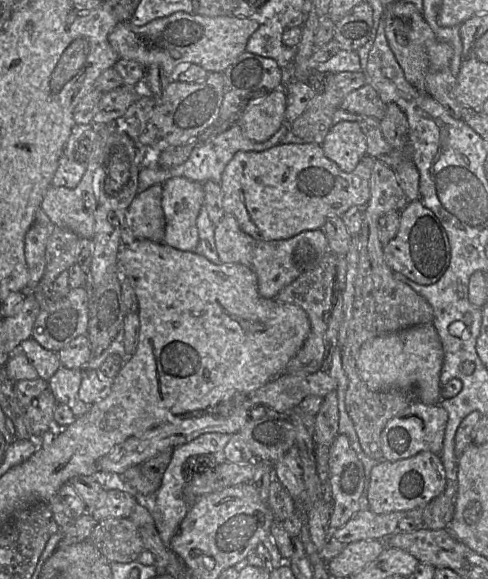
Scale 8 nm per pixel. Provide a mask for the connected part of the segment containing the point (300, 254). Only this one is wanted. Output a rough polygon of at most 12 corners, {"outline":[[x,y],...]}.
{"outline":[[234,217],[215,226],[221,262],[255,272],[275,299],[330,252],[322,229],[259,241]]}

